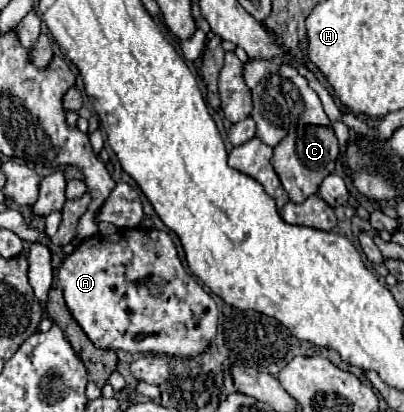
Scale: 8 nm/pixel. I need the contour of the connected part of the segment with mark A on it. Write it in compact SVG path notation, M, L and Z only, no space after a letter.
M134 227L120 229L116 235L98 233L82 241L74 253L62 261L62 265L56 269L56 277L72 317L88 339L100 349L190 357L204 351L216 335L218 307L214 299L200 287L200 283L186 273L174 241L164 231Z

